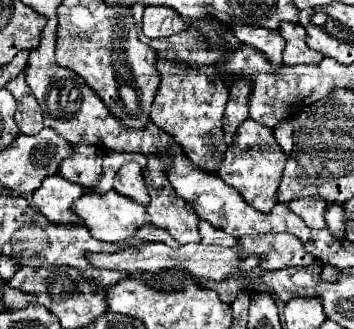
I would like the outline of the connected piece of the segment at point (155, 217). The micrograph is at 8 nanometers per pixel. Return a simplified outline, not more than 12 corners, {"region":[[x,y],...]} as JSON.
{"region":[[159,159],[143,171],[149,191],[147,215],[179,245],[199,243],[197,217]]}

